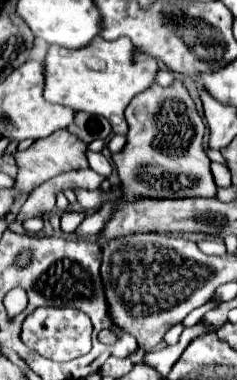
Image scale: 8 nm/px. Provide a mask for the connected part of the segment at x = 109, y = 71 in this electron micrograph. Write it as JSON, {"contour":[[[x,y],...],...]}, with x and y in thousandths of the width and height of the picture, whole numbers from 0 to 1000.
{"contour":[[[414,97],[414,103],[397,103],[397,113],[380,113],[380,124],[354,124],[346,134],[278,134],[270,124],[228,124],[219,118],[194,139],[194,239],[186,239],[186,261],[211,266],[211,271],[304,282],[312,292],[354,292],[354,297],[380,297],[380,303],[430,303],[473,329],[481,350],[532,355],[523,287],[540,282],[557,255],[574,255],[591,239],[650,224],[658,182],[667,182],[667,161],[650,150],[582,139],[565,129],[565,113],[540,97],[515,97],[515,103],[489,103],[489,108],[439,108],[430,97]]]}

